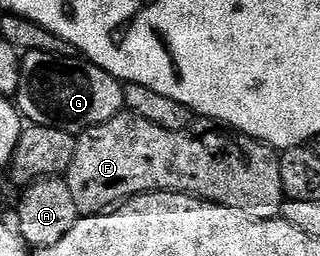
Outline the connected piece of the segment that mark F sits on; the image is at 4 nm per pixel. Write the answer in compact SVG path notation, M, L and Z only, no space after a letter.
M121 111L106 123L83 130L76 137L76 150L66 171L66 184L70 187L70 195L74 195L77 210L84 215L95 215L142 193L171 191L190 193L202 201L235 209L256 221L271 221L280 217L280 207L286 200L280 178L280 159L272 146L211 119L193 120L182 131L166 131L127 111Z

